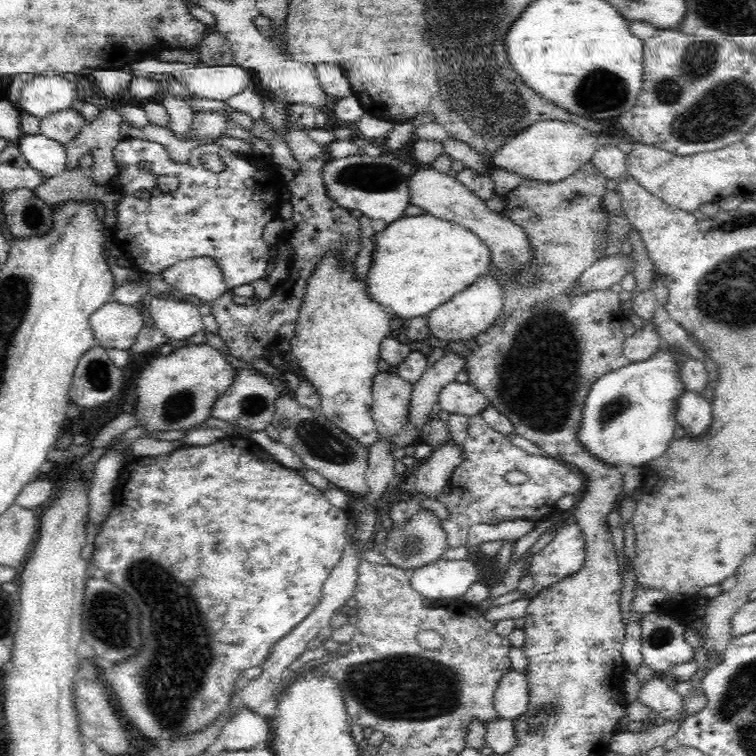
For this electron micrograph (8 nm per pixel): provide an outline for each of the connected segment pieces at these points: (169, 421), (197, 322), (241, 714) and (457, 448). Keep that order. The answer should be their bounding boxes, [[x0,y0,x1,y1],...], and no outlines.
[[136,344,238,435],[149,296,205,340],[218,707,270,750],[413,442,462,499]]

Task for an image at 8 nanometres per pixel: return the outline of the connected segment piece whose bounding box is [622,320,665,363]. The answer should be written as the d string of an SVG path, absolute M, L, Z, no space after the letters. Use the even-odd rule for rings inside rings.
M651 320L641 331L634 333L624 341L622 353L628 362L641 363L648 360L650 356L665 346L660 335L654 332L654 329Z

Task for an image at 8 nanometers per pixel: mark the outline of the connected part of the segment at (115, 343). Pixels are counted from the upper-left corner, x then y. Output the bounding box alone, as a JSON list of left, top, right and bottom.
[89,300,143,351]

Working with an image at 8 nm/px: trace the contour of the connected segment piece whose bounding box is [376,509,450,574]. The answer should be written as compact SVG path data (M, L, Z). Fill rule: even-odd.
M421 509L418 514L414 514L414 517L404 527L393 528L388 533L386 547L376 551L381 552L390 561L388 566L394 566L411 574L416 568L432 564L432 562L442 558L448 548L450 548L448 547L448 538L446 533L442 531L442 521L434 512Z

